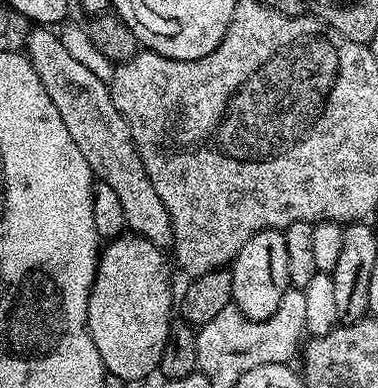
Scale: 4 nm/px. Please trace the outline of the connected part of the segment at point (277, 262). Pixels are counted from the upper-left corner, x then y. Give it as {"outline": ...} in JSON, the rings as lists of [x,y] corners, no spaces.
{"outline":[[[262,230],[257,232],[237,252],[235,261],[230,263],[232,276],[231,301],[246,318],[265,320],[281,308],[281,300],[289,289],[289,256],[285,253],[285,236],[281,230]]]}

